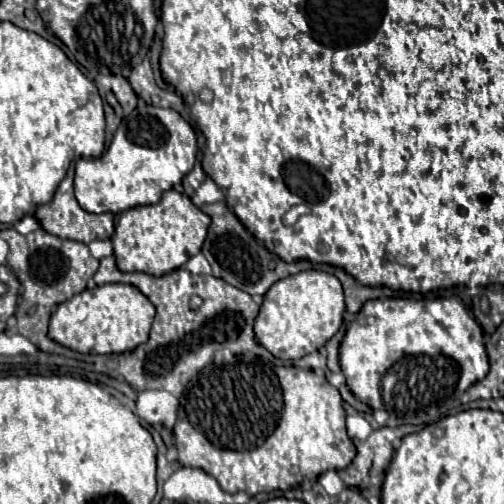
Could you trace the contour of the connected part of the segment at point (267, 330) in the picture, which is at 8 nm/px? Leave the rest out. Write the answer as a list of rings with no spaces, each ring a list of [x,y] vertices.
[[[301,271],[277,281],[263,295],[263,305],[255,319],[255,337],[277,359],[301,359],[319,351],[339,331],[343,313],[345,299],[339,279],[325,271]]]

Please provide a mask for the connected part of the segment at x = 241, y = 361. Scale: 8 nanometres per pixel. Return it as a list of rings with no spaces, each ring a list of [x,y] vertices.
[[[243,353],[243,355],[235,355],[235,359],[231,363],[211,363],[207,367],[203,367],[191,381],[189,385],[185,387],[183,395],[181,395],[181,409],[185,411],[185,417],[179,417],[177,423],[175,423],[175,429],[173,429],[173,435],[175,435],[175,445],[177,445],[177,451],[179,451],[179,463],[181,465],[191,465],[191,467],[197,467],[197,469],[203,469],[205,473],[213,475],[221,489],[227,491],[227,493],[247,493],[247,495],[257,495],[257,493],[269,493],[269,491],[275,491],[275,489],[289,489],[289,487],[295,487],[297,483],[301,485],[303,479],[307,481],[317,481],[317,477],[325,471],[339,471],[339,469],[345,469],[357,455],[355,451],[355,445],[353,441],[349,439],[347,435],[347,429],[345,429],[345,409],[343,409],[343,399],[339,395],[339,391],[323,377],[315,375],[313,371],[305,371],[305,369],[299,369],[299,367],[285,367],[285,365],[275,365],[275,363],[269,363],[253,353]]]

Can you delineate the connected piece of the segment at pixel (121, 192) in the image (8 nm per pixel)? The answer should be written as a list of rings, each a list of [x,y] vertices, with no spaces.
[[[139,101],[135,111],[127,115],[113,135],[109,149],[99,159],[79,159],[75,165],[75,197],[89,213],[121,213],[139,205],[159,203],[161,195],[183,181],[193,169],[197,153],[197,137],[191,125],[175,109],[159,109]]]

